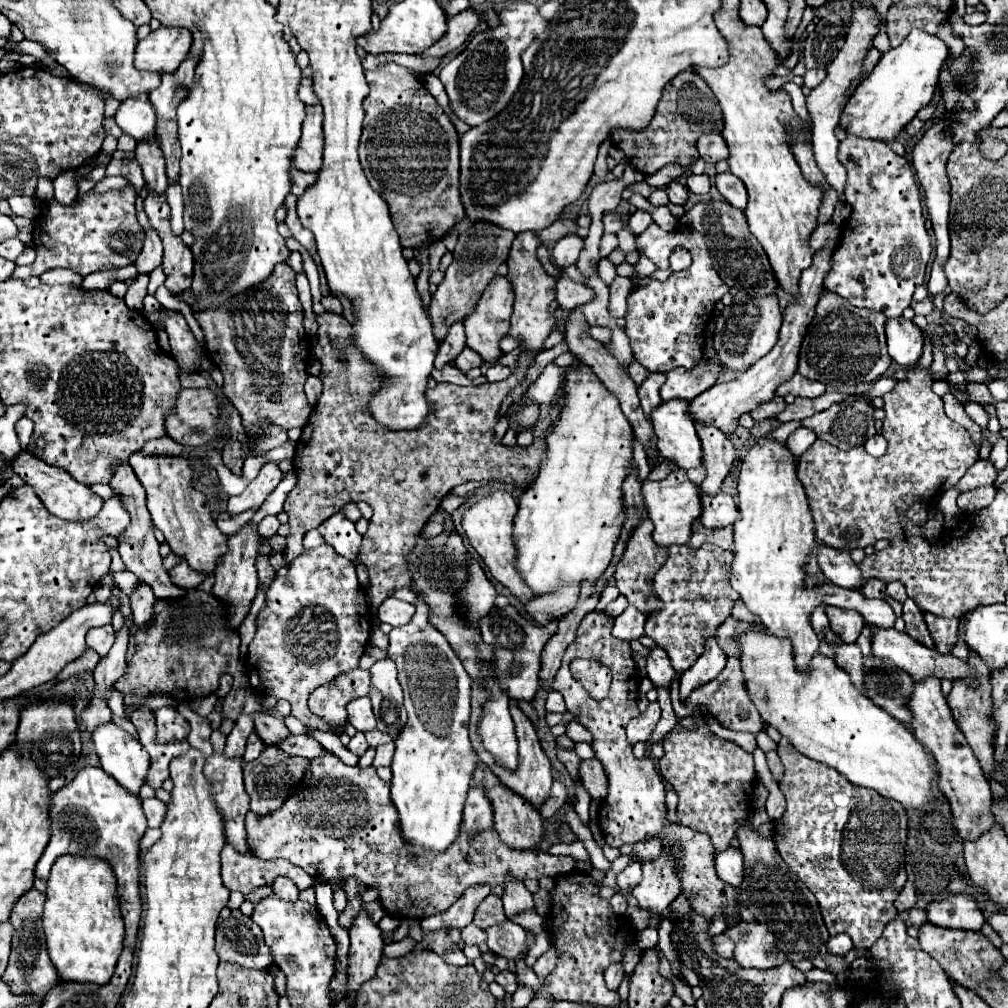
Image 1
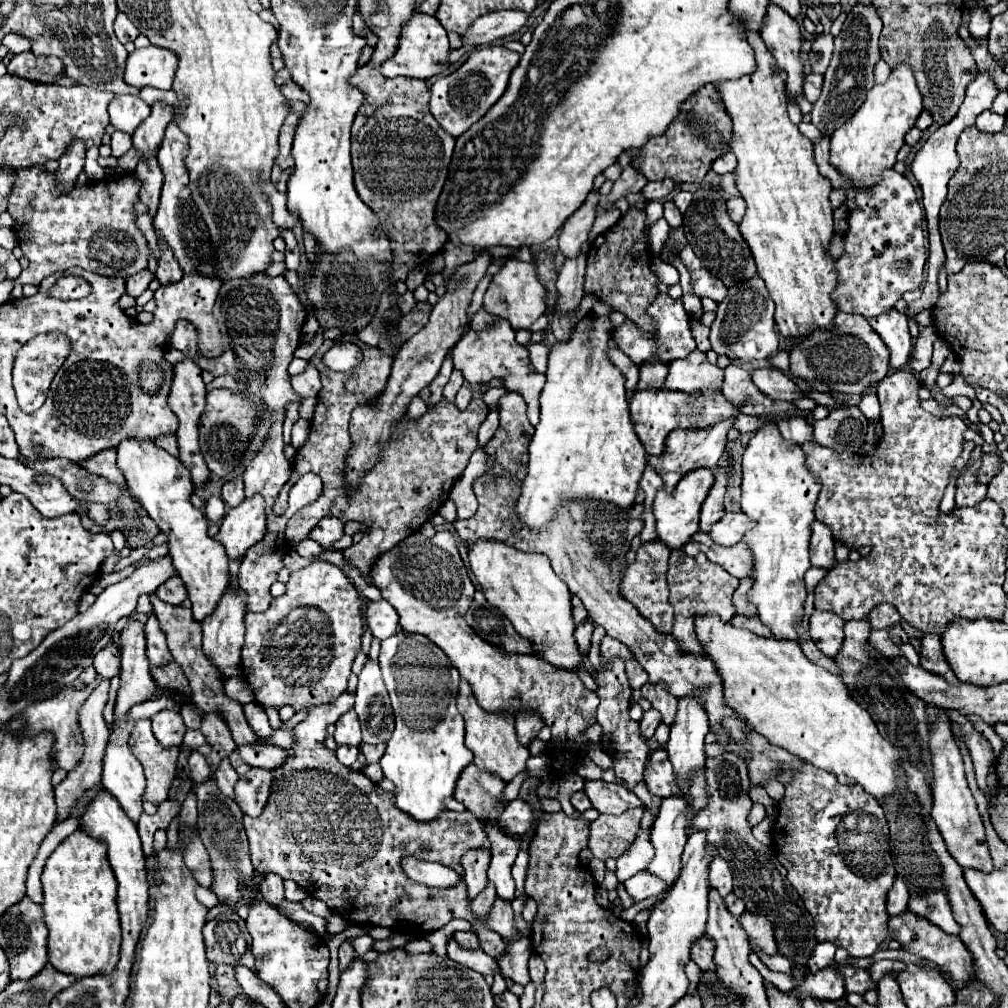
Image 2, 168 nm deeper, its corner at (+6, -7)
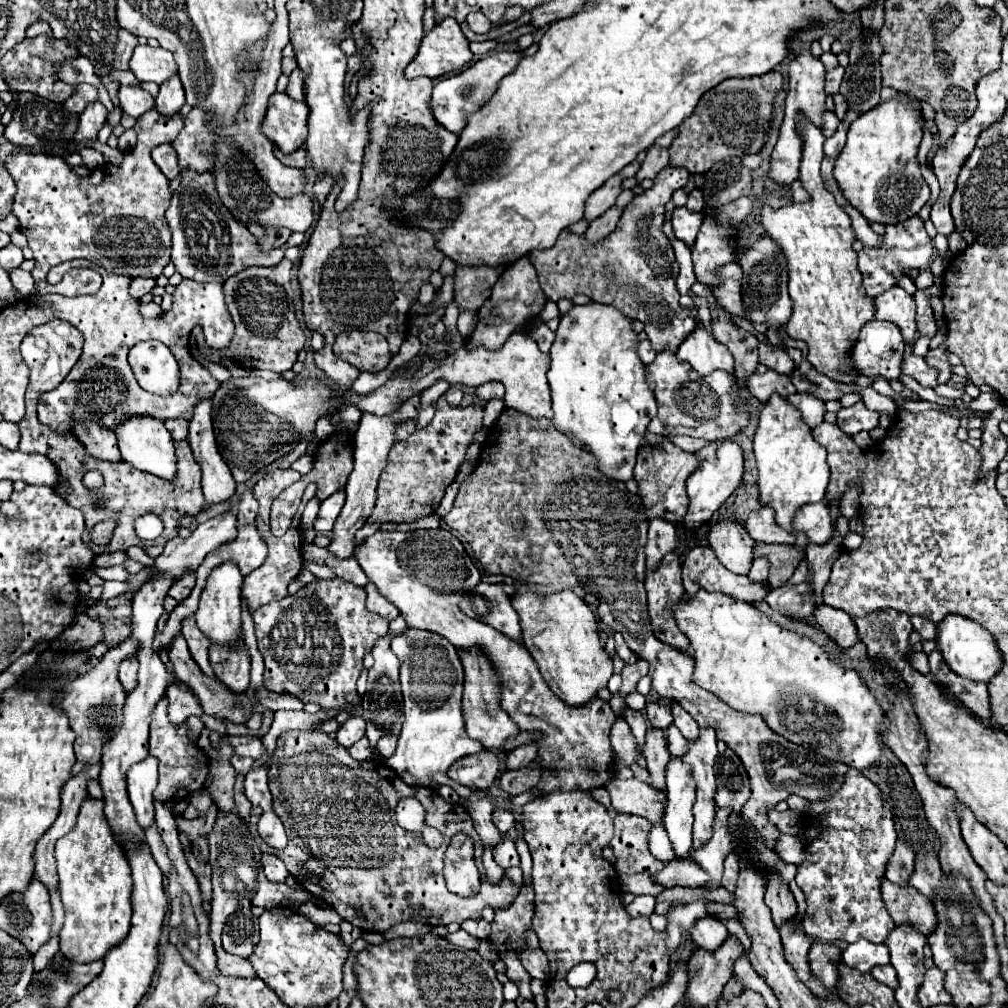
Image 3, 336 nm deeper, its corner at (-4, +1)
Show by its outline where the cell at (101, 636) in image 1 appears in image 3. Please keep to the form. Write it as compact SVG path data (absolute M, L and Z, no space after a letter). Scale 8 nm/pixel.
M134 657L130 659L124 659L120 663L120 669L118 669L118 675L120 675L120 683L124 685L124 689L134 689L136 685L136 671L138 671L138 661Z

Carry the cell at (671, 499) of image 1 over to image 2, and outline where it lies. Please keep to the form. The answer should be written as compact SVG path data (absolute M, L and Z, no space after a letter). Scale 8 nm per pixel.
M698 469L688 473L674 489L672 495L658 491L656 501L654 501L654 517L656 517L656 533L658 539L668 545L670 549L682 549L688 539L698 531L698 521L700 521L700 509L702 503L714 483L714 473L712 469Z

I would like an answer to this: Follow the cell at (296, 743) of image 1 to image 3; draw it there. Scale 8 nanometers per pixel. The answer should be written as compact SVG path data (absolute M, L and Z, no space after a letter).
M230 735L230 743L236 749L236 755L240 757L252 757L252 759L262 759L266 749L258 737L248 737L248 735Z

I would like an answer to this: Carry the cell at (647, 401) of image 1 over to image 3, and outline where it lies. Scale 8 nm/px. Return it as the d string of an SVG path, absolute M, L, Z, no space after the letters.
M684 167L662 169L654 179L652 189L634 195L616 229L598 245L584 245L578 235L562 231L550 249L532 251L530 261L538 271L544 295L550 301L588 295L592 301L614 305L626 317L644 323L644 333L656 353L664 349L676 353L682 341L696 329L696 321L690 317L690 311L682 309L678 303L680 293L674 283L678 263L662 225L666 221L664 205L676 189L686 187L688 177L690 173Z

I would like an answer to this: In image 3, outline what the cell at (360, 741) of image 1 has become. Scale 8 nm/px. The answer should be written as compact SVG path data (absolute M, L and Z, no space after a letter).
M366 737L360 739L358 743L354 743L348 751L350 751L350 755L352 755L356 761L368 761L368 759L372 759L372 751L370 751L370 747L368 747L368 739L366 739Z

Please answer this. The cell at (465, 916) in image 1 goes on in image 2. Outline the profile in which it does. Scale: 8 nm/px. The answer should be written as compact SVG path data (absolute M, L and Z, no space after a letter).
M472 849L462 857L462 867L466 871L464 881L468 885L470 899L474 899L484 889L484 885L488 881L488 877L486 877L488 865L490 865L490 851L488 849Z

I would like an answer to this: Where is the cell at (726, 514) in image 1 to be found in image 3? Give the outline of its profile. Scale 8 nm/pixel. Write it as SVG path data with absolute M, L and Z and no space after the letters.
M770 507L752 511L744 521L744 529L758 543L794 543L794 537L776 525L774 511Z

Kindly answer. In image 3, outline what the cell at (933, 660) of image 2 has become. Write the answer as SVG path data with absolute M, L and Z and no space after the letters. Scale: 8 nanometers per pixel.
M934 649L928 655L928 661L930 661L930 671L940 685L944 685L948 691L952 691L978 717L986 719L990 715L990 697L988 697L986 683L968 681L968 679L956 675L954 671L950 671L950 667L946 665L946 661L942 659L942 653L938 649Z

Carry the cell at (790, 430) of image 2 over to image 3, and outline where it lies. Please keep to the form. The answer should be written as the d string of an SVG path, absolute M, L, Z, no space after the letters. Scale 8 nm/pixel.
M796 393L796 395L790 395L788 401L800 411L802 415L802 421L814 429L818 427L822 421L824 421L824 413L826 413L826 407L824 407L824 401L820 401L818 397L814 395L806 395L806 393Z

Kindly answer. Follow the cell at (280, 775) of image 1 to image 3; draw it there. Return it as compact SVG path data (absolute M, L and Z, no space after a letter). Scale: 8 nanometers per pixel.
M258 767L246 773L246 783L244 783L244 793L252 805L262 807L268 811L272 807L272 795L268 789L268 769Z

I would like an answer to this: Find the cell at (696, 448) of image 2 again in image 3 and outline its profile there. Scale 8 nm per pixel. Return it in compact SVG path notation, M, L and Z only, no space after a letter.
M662 437L662 443L658 445L642 445L638 451L638 463L634 469L634 477L640 485L638 495L642 497L644 511L648 519L664 517L670 523L682 521L686 509L688 509L688 495L686 495L686 479L698 469L702 459L696 453L688 453L674 445L670 437Z

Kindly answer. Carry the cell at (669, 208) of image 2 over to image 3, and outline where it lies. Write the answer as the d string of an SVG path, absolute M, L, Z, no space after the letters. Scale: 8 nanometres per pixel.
M676 207L672 213L672 227L674 227L674 235L678 239L682 239L686 245L694 245L696 233L702 225L702 215L694 213L686 207Z

